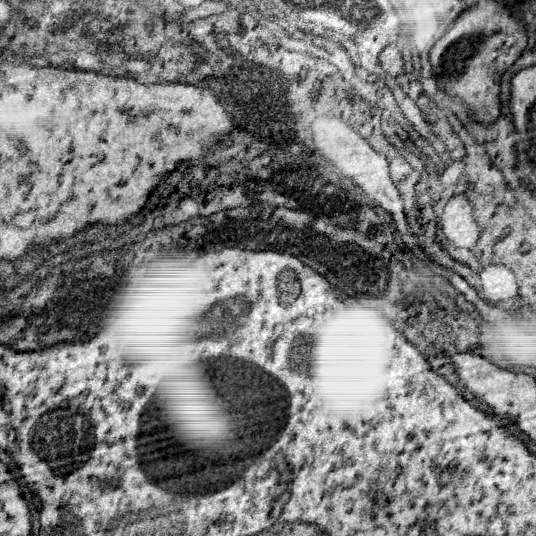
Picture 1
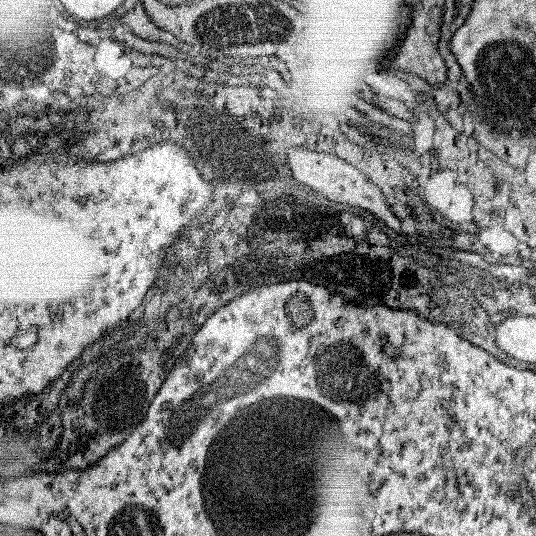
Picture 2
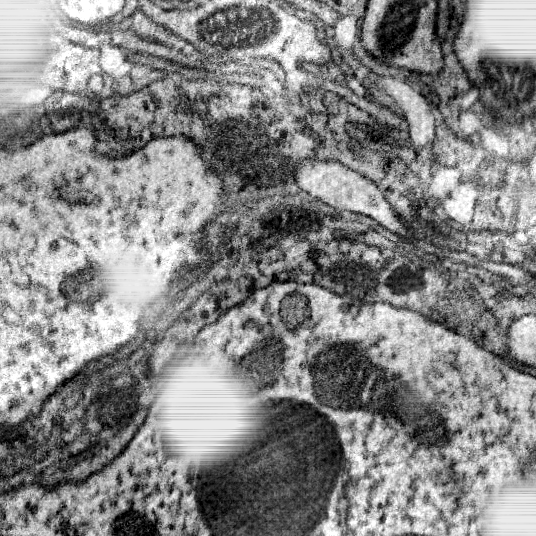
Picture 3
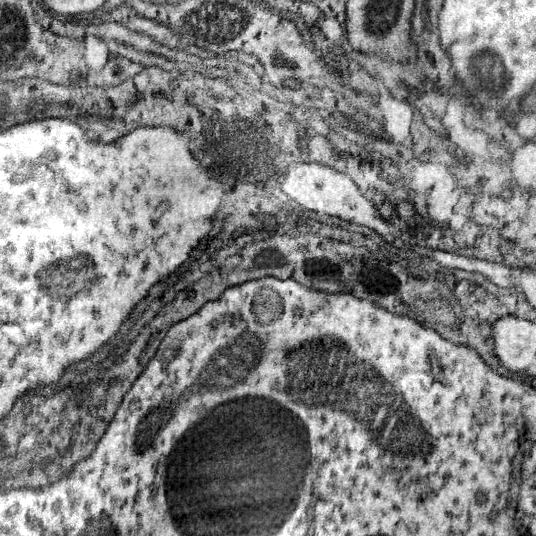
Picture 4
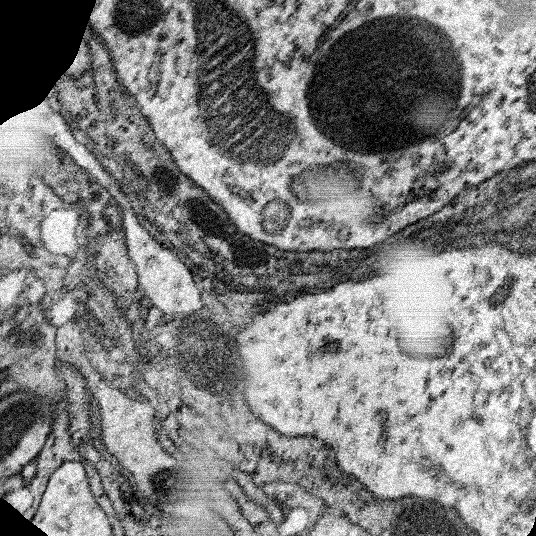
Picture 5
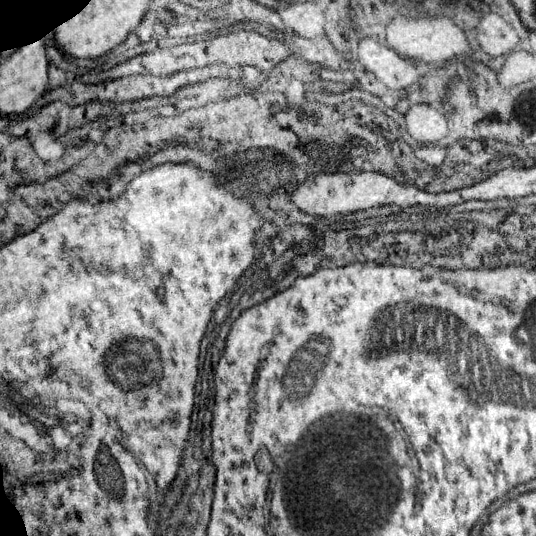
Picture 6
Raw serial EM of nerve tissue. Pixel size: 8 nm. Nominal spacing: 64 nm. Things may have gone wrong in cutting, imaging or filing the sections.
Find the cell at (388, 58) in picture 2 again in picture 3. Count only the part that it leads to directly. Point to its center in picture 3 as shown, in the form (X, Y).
(400, 30)

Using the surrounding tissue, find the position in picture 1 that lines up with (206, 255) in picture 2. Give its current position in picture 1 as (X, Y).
(215, 202)

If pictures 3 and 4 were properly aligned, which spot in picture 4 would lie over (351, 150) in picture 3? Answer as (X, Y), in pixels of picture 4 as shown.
(330, 145)

